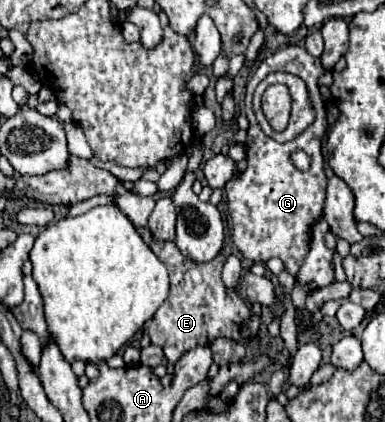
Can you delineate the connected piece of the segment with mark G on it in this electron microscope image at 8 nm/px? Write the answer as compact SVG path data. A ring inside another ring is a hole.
M298 46L282 48L282 50L274 52L272 56L268 56L258 66L254 76L248 80L248 90L246 90L246 116L250 120L248 140L246 140L248 168L246 168L246 172L238 174L238 178L234 178L226 184L228 210L232 216L232 238L234 238L236 248L244 254L244 258L248 258L252 262L266 262L276 256L284 262L284 266L294 276L296 276L304 256L308 254L308 248L310 248L308 230L322 216L324 196L326 196L322 138L326 134L328 120L326 120L326 108L324 108L320 88L318 88L322 74L324 74L324 68L322 68L320 60L310 56L304 48L298 48ZM272 72L290 72L290 74L304 78L308 84L308 90L310 90L314 110L316 110L316 122L312 126L308 126L308 130L304 134L300 134L298 138L294 138L292 142L286 142L286 144L280 144L262 132L262 128L252 112L252 104L250 104L250 96L254 94L256 86ZM294 150L304 150L308 154L308 158L310 158L308 172L302 172L292 164L290 154Z

